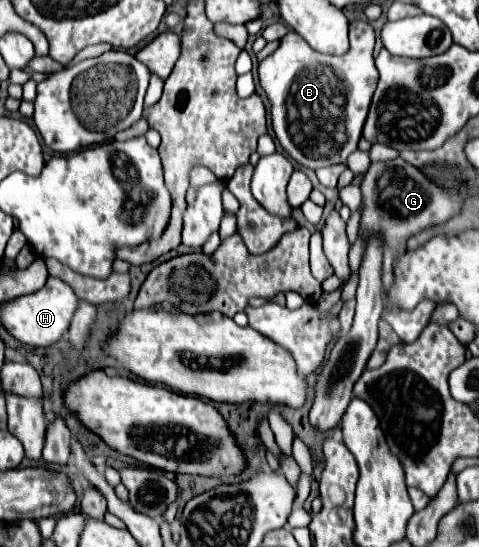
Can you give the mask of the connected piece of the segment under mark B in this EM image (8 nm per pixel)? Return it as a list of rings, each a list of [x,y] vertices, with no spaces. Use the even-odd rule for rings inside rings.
[[[364,20],[350,22],[350,48],[342,56],[328,56],[312,50],[296,32],[288,32],[274,54],[260,62],[260,86],[264,88],[272,104],[272,128],[282,144],[284,152],[306,168],[324,168],[332,164],[346,162],[346,158],[358,148],[362,136],[362,126],[370,108],[372,94],[378,82],[378,70],[374,66],[374,40],[376,34],[372,26]]]

